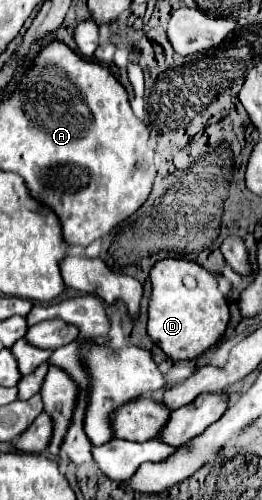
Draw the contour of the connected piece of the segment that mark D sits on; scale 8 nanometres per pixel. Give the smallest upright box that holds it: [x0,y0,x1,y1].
[147,259,229,361]

